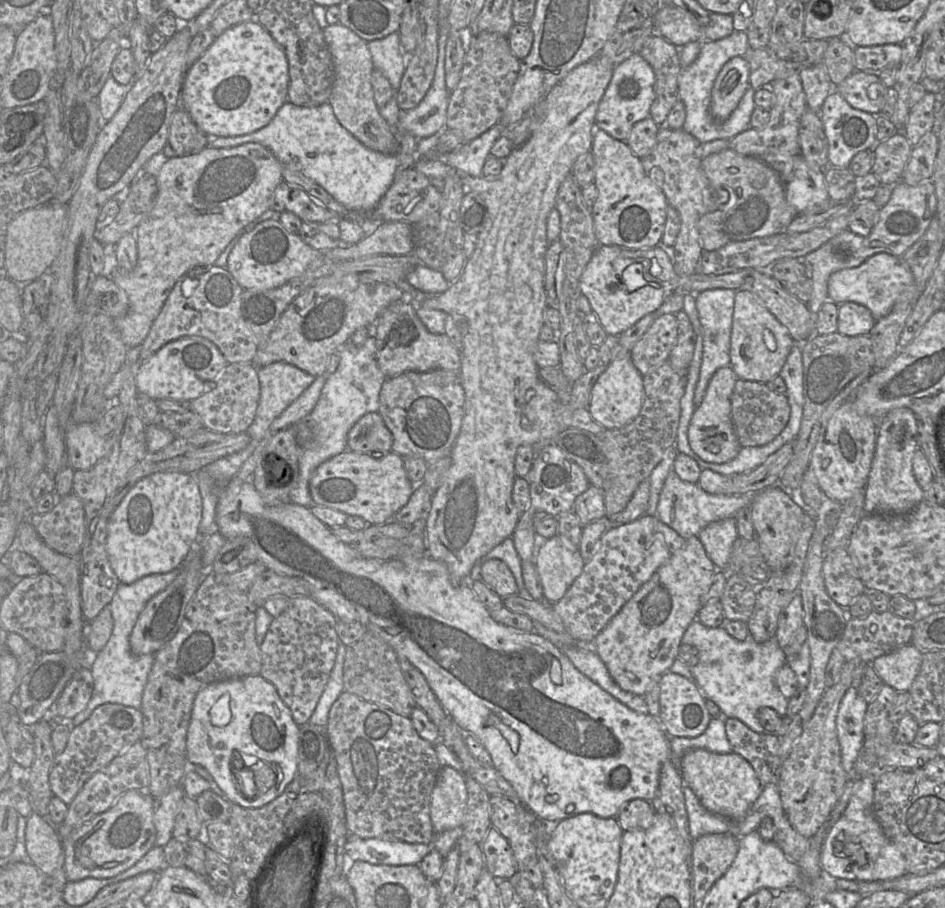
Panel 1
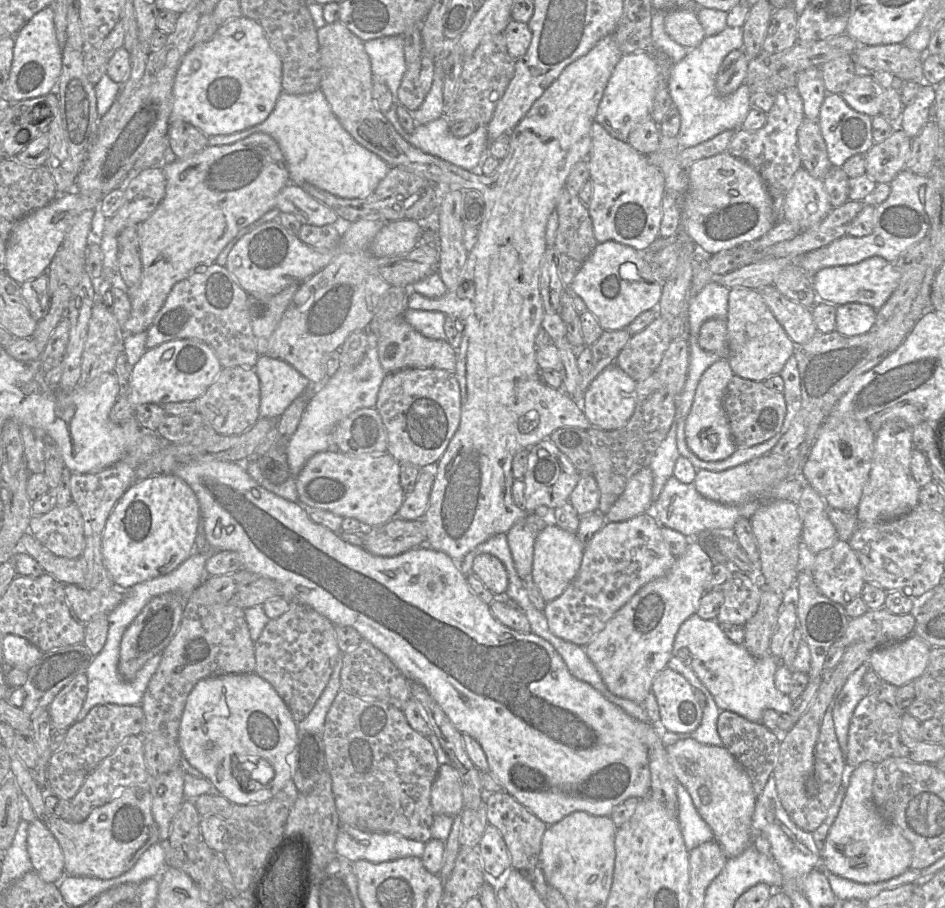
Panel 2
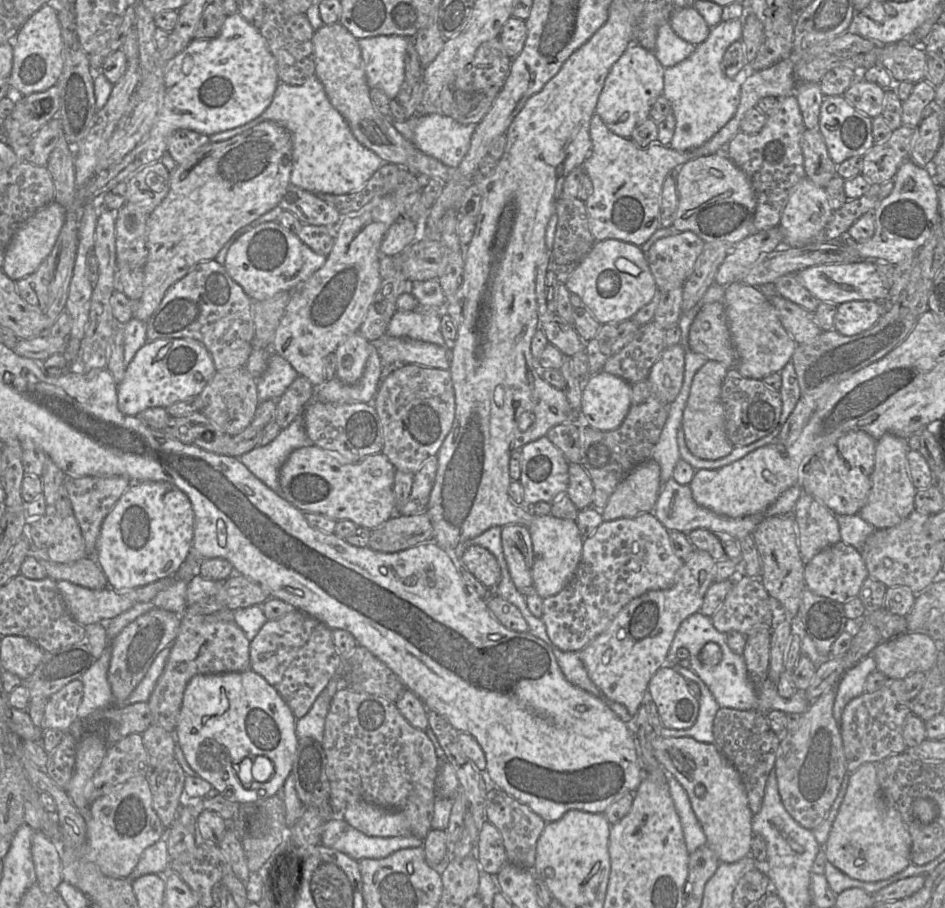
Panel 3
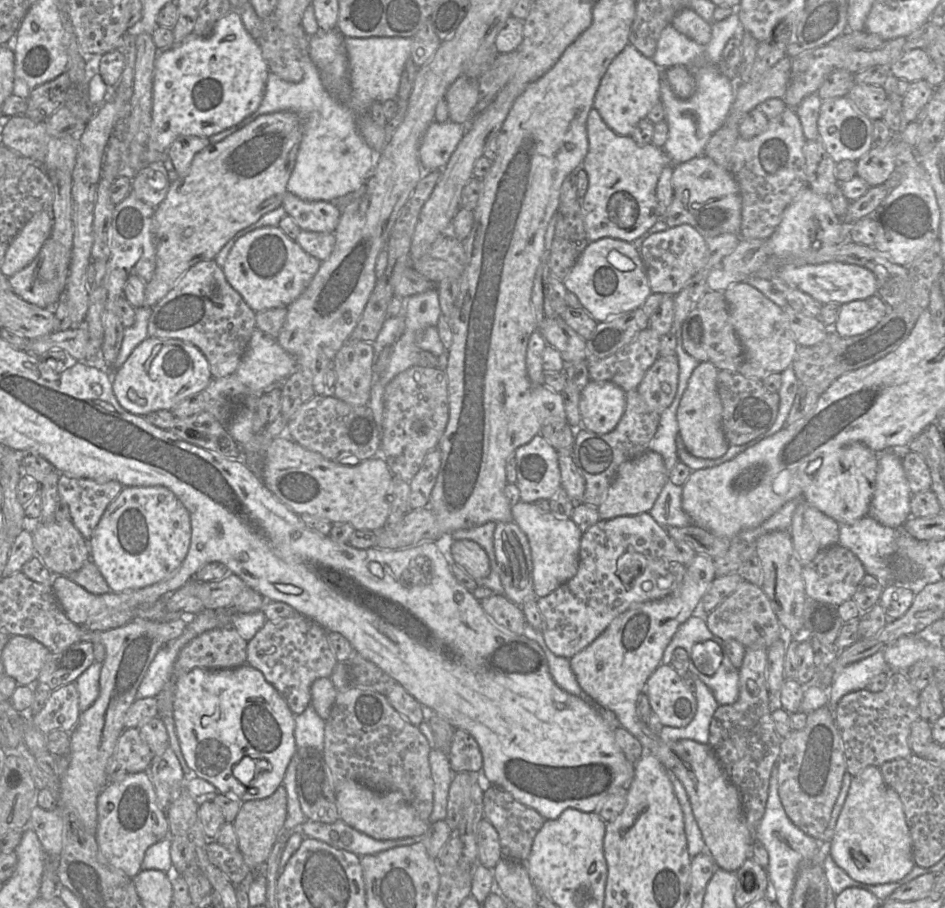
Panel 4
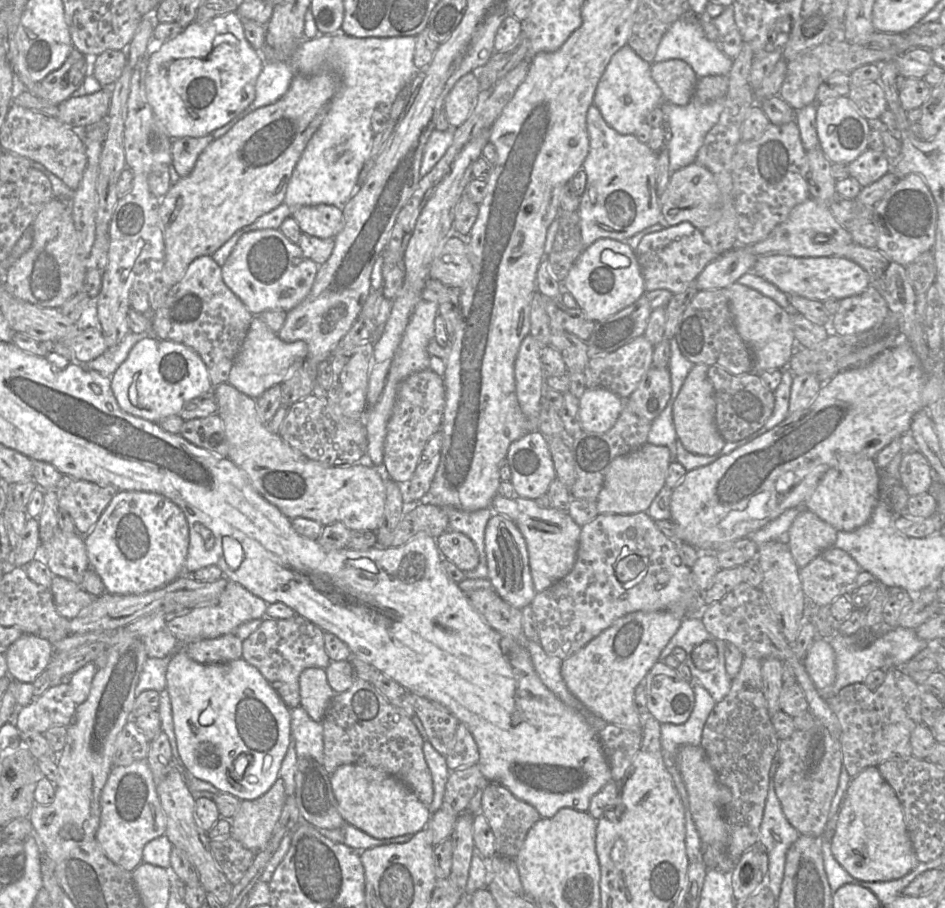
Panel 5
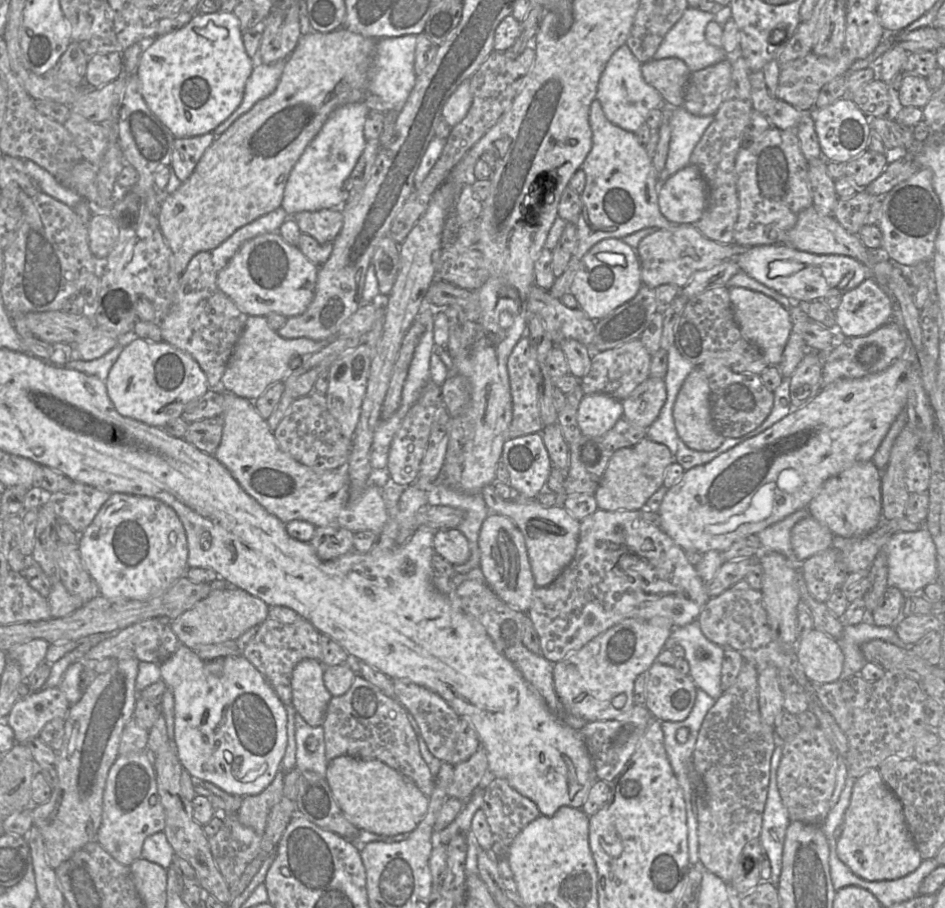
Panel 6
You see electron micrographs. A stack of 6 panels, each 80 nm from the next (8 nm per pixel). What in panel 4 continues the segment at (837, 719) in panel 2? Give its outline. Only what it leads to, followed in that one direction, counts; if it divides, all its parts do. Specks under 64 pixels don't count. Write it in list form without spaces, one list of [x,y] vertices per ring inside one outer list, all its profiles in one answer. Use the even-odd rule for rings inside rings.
[[[883,650],[834,671],[834,679],[830,685],[831,698],[827,705],[834,716],[837,704],[844,695],[865,689],[870,680],[881,673],[888,675],[891,673],[891,669],[884,659]]]

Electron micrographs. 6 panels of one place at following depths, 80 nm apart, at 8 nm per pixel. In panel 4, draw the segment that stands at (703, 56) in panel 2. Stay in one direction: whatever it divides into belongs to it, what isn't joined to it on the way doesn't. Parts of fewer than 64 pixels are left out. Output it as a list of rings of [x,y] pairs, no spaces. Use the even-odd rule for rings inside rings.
[[[737,8],[725,19],[711,24],[712,36],[705,45],[704,61],[699,66],[689,67],[696,83],[693,95],[687,99],[677,97],[661,74],[661,102],[669,128],[663,150],[673,165],[685,163],[704,154],[710,137],[725,123],[735,100],[737,85],[720,71],[719,63],[728,40],[740,34]]]

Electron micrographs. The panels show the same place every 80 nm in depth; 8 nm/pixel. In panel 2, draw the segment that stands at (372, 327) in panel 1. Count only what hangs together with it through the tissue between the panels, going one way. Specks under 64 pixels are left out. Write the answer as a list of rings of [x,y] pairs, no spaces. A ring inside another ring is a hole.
[[[367,331],[367,346],[363,359],[354,366],[340,366],[336,373],[324,379],[323,382],[309,385],[310,399],[301,416],[297,430],[289,439],[286,454],[290,469],[290,476],[286,481],[275,484],[269,481],[261,472],[258,460],[245,462],[245,469],[250,476],[262,487],[291,502],[298,502],[296,477],[306,462],[316,453],[333,449],[331,447],[331,433],[334,427],[345,417],[361,408],[373,408],[376,405],[378,392],[387,374],[378,357],[378,337]]]

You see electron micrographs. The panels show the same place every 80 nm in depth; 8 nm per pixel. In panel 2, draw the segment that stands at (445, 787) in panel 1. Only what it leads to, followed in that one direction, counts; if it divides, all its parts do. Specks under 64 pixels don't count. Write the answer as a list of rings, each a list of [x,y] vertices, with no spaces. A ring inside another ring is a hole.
[[[450,764],[439,765],[430,792],[434,814],[456,817],[463,810],[461,779],[457,770]]]

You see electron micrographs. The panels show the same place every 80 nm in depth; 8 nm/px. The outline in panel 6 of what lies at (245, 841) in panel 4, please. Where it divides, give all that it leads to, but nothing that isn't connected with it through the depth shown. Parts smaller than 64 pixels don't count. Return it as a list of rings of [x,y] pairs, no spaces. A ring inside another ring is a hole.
[[[279,770],[273,781],[259,794],[243,797],[237,812],[241,824],[263,835],[271,809],[283,797],[284,772]]]

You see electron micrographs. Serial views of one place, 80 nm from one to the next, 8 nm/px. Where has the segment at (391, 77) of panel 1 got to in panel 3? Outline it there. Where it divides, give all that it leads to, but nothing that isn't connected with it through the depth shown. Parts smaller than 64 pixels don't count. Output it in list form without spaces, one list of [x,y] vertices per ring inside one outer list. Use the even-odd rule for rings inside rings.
[[[398,35],[358,39],[370,89],[380,89],[390,100],[397,100],[405,82],[405,52],[410,39]]]

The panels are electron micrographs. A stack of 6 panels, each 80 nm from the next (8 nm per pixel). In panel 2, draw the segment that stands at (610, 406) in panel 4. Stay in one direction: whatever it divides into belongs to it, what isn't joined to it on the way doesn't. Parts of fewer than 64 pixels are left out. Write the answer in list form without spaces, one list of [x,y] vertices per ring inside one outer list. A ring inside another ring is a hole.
[[[615,363],[604,369],[581,397],[581,408],[592,427],[601,430],[618,430],[629,422],[636,405],[637,382]]]

